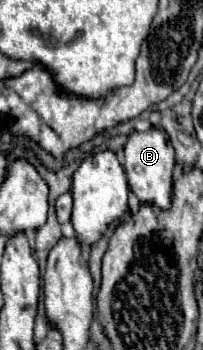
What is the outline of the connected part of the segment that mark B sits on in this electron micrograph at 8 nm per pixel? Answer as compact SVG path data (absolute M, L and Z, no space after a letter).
M152 126L146 132L130 132L128 142L124 146L124 170L128 176L130 190L138 196L140 202L152 202L160 208L170 206L170 192L172 192L172 170L174 170L174 148L168 142L164 128Z

